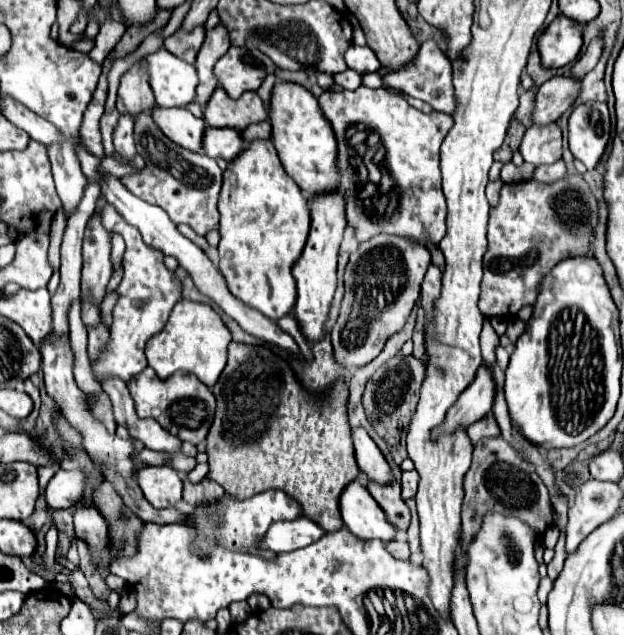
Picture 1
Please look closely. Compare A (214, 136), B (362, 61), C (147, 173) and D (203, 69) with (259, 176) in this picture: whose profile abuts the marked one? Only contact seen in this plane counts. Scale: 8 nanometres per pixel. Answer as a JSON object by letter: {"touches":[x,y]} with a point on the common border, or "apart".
{"A":{"touches":[237,156]},"B":"apart","C":{"touches":[218,200]},"D":"apart"}

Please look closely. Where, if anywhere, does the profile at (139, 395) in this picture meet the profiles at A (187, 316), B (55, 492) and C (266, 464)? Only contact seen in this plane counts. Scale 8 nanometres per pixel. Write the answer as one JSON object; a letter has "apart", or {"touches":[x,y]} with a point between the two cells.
{"A":{"touches":[178,371]},"B":"apart","C":{"touches":[214,412]}}

